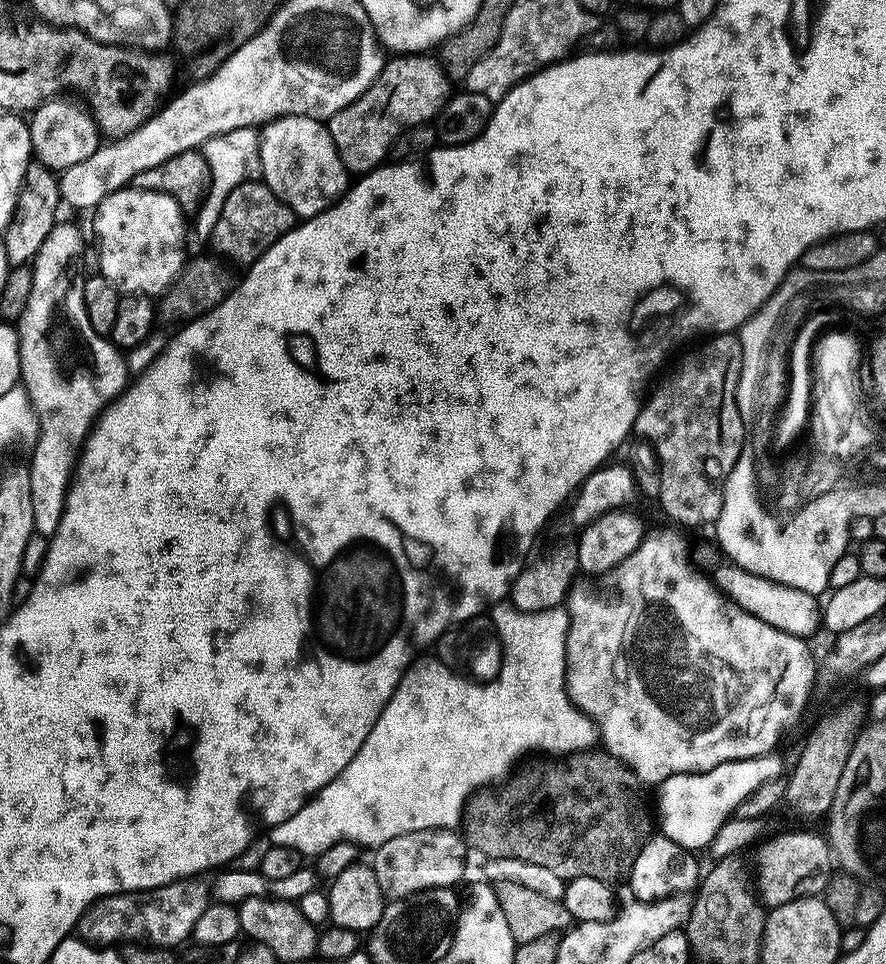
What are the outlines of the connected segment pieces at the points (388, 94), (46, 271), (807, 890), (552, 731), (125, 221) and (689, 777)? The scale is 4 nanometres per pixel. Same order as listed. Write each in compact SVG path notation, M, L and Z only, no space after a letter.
M426 54L393 55L363 94L328 117L328 133L349 173L363 174L381 167L392 143L407 128L435 121L440 115L450 95L450 81L439 63L429 58Z
M57 226L42 242L34 265L34 290L30 290L30 302L18 321L20 334L20 379L23 391L27 393L30 407L39 420L38 435L34 440L36 449L32 452L32 465L26 468L30 478L30 494L34 502L35 534L51 538L58 530L60 519L70 493L76 465L80 453L101 419L102 413L113 402L124 396L130 384L128 368L124 365L121 349L106 336L99 336L86 318L86 302L82 302L82 286L85 277L78 271L81 252L85 241L80 241L80 232L76 228Z
M788 832L770 841L766 848L760 876L758 872L758 895L769 909L774 909L791 900L820 896L833 875L834 853L821 833Z
M501 602L492 605L490 620L491 623L495 624L496 636L500 639L500 645L504 648L504 660L500 663L499 672L487 682L477 682L475 679L465 678L463 675L453 672L448 665L443 664L438 658L432 658L432 660L420 658L409 664L406 671L404 671L404 676L398 682L398 686L394 690L390 702L382 710L378 722L374 722L370 734L366 734L366 742L362 742L358 754L354 754L354 758L347 764L344 771L339 772L322 791L317 792L308 803L302 805L290 818L286 818L271 829L272 838L270 840L272 844L292 848L304 858L308 858L308 856L309 858L315 858L320 855L322 850L326 850L326 846L330 846L334 842L342 842L343 840L353 840L354 843L361 846L367 846L367 844L379 846L390 842L392 838L398 838L399 835L410 834L414 831L430 831L432 829L452 830L461 823L466 811L466 805L472 797L481 790L503 781L505 779L504 771L511 773L513 771L511 768L515 766L516 759L519 756L526 755L531 748L568 748L564 750L582 752L591 749L595 745L592 744L595 740L597 743L598 729L596 725L568 697L566 669L564 667L566 642L568 641L568 624L570 621L567 607L561 606L551 608L548 611L530 613L518 612L507 603Z
M125 186L111 192L94 209L95 243L101 256L100 275L122 294L163 297L180 279L186 267L184 219L179 202L165 192Z
M775 751L749 760L722 762L705 772L687 772L666 778L658 785L660 792L659 831L666 838L689 850L707 849L724 821L743 799L758 790L763 783L781 775L780 760Z

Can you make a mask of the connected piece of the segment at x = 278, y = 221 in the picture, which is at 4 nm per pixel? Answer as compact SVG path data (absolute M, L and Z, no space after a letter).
M256 178L246 180L230 190L218 222L214 225L210 244L221 252L221 257L229 256L243 266L250 266L259 256L266 254L266 250L270 250L270 246L274 246L280 236L296 227L297 223L298 218L290 206L286 206L286 202L282 202L282 198L278 198L270 186Z

